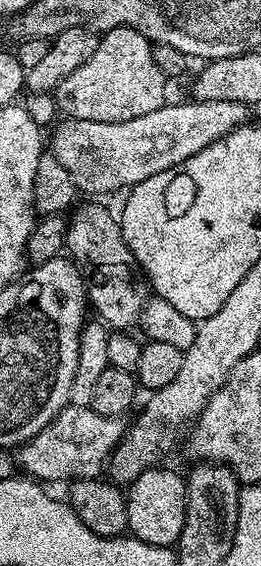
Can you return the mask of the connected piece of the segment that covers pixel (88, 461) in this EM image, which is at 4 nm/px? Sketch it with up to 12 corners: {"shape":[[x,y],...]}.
{"shape":[[64,409],[19,445],[37,482],[90,480],[123,438],[121,417]]}

